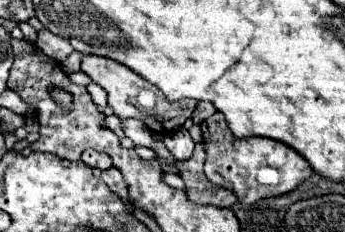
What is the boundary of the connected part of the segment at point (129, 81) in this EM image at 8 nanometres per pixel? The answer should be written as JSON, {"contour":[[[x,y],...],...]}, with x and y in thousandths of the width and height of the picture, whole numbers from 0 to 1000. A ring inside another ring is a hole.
{"contour":[[[243,237],[238,246],[238,272],[232,272],[232,297],[278,358],[290,366],[307,401],[313,401],[313,453],[330,470],[330,487],[348,504],[348,513],[406,513],[429,539],[429,556],[452,565],[452,573],[487,573],[499,556],[510,556],[516,539],[470,539],[475,522],[493,522],[493,513],[545,513],[557,504],[562,470],[568,470],[568,435],[562,427],[528,427],[516,444],[493,444],[470,392],[458,392],[458,375],[441,375],[441,358],[423,358],[400,315],[365,297],[365,280],[342,272],[342,263],[325,263],[325,254],[307,254],[307,246],[284,246],[284,237]]]}

